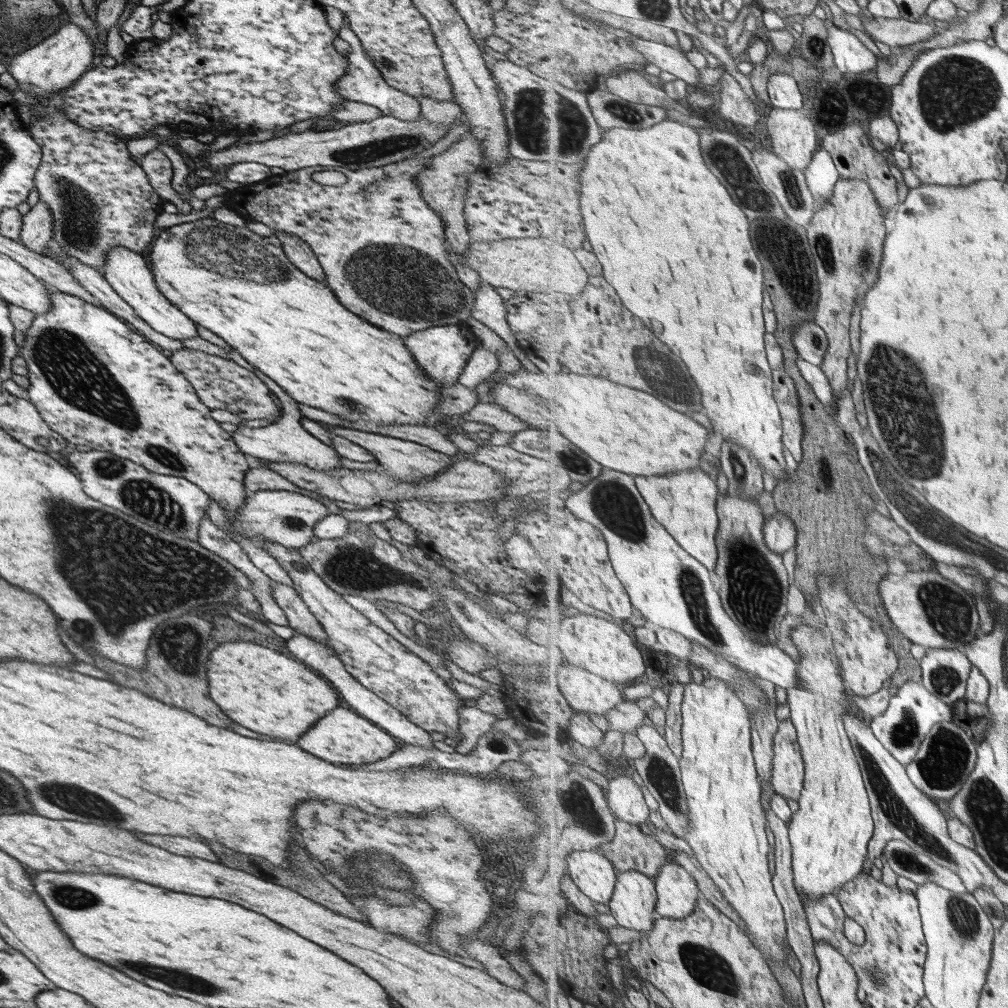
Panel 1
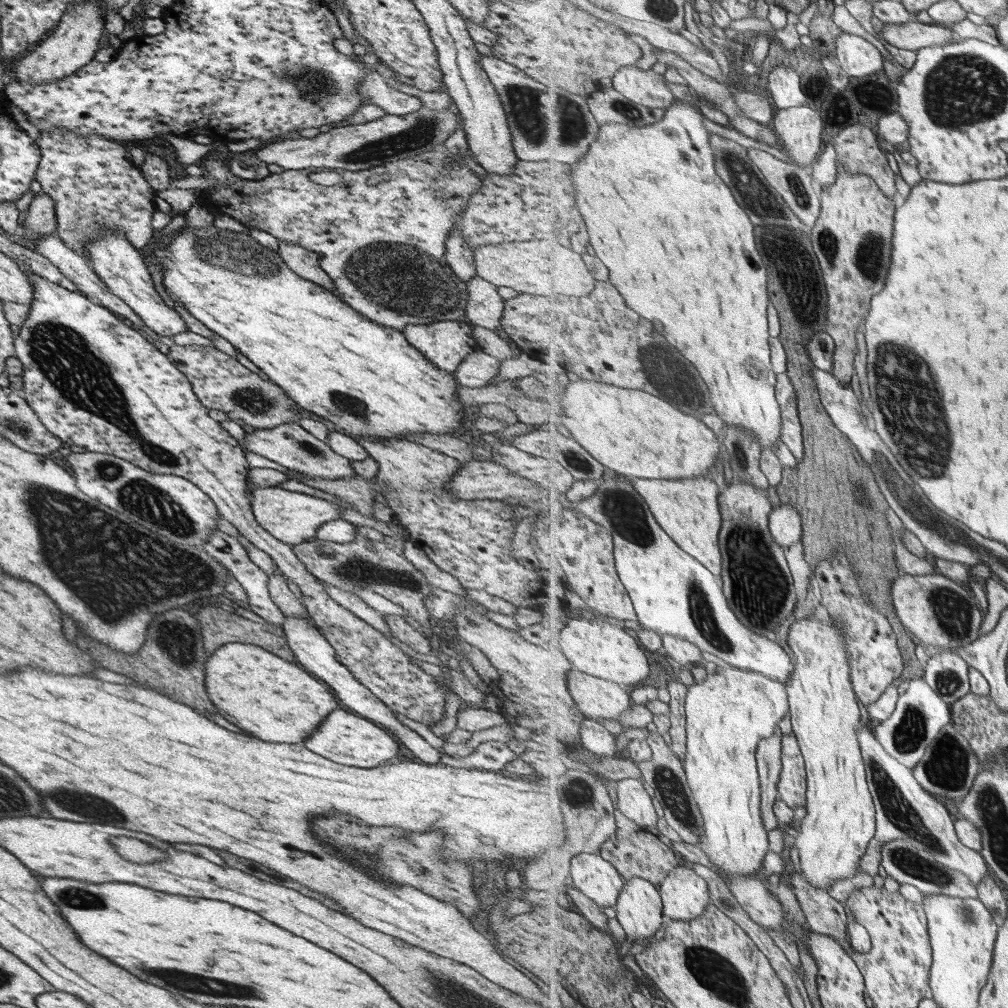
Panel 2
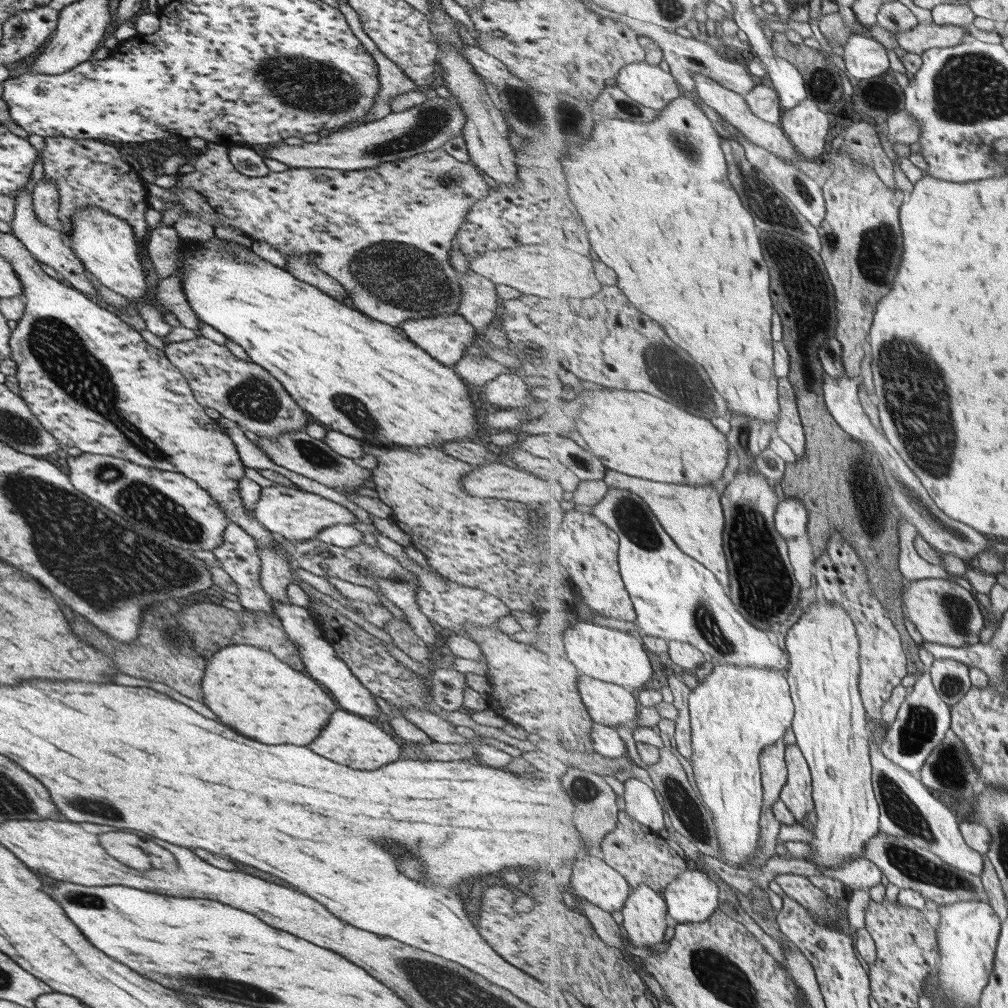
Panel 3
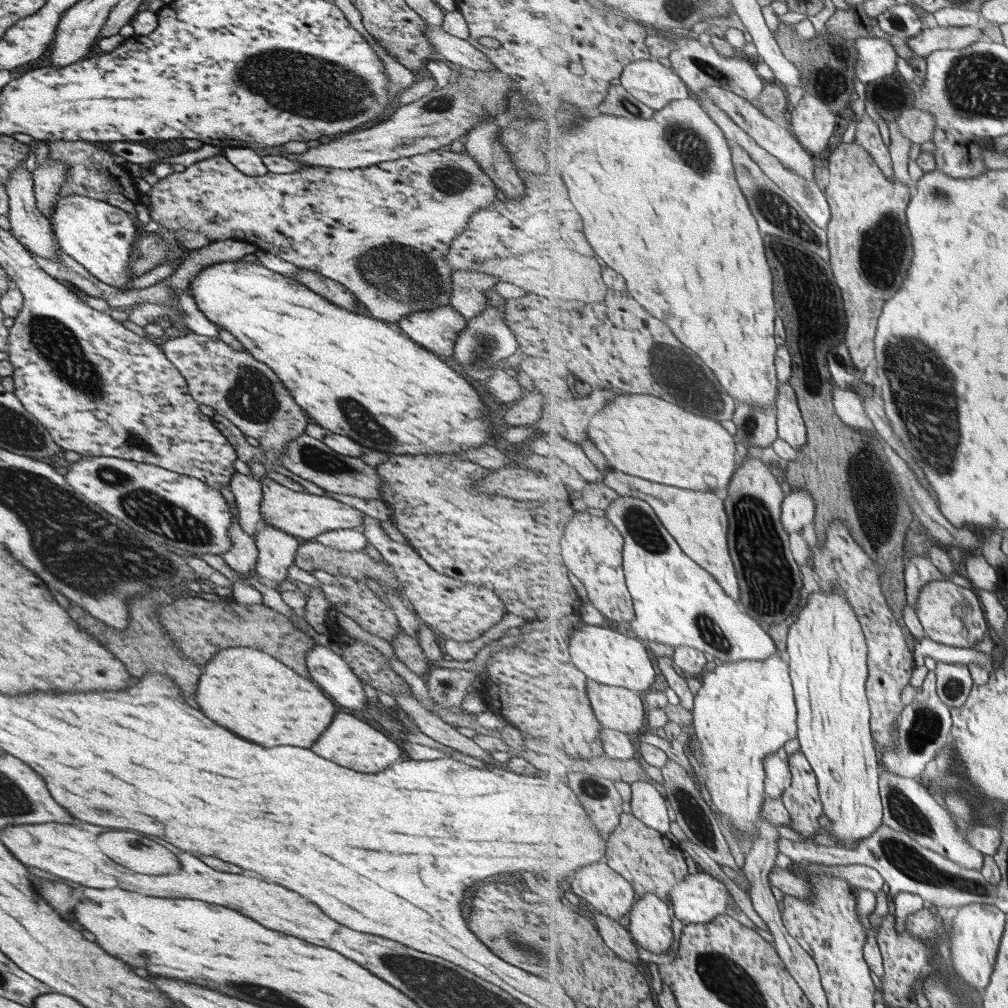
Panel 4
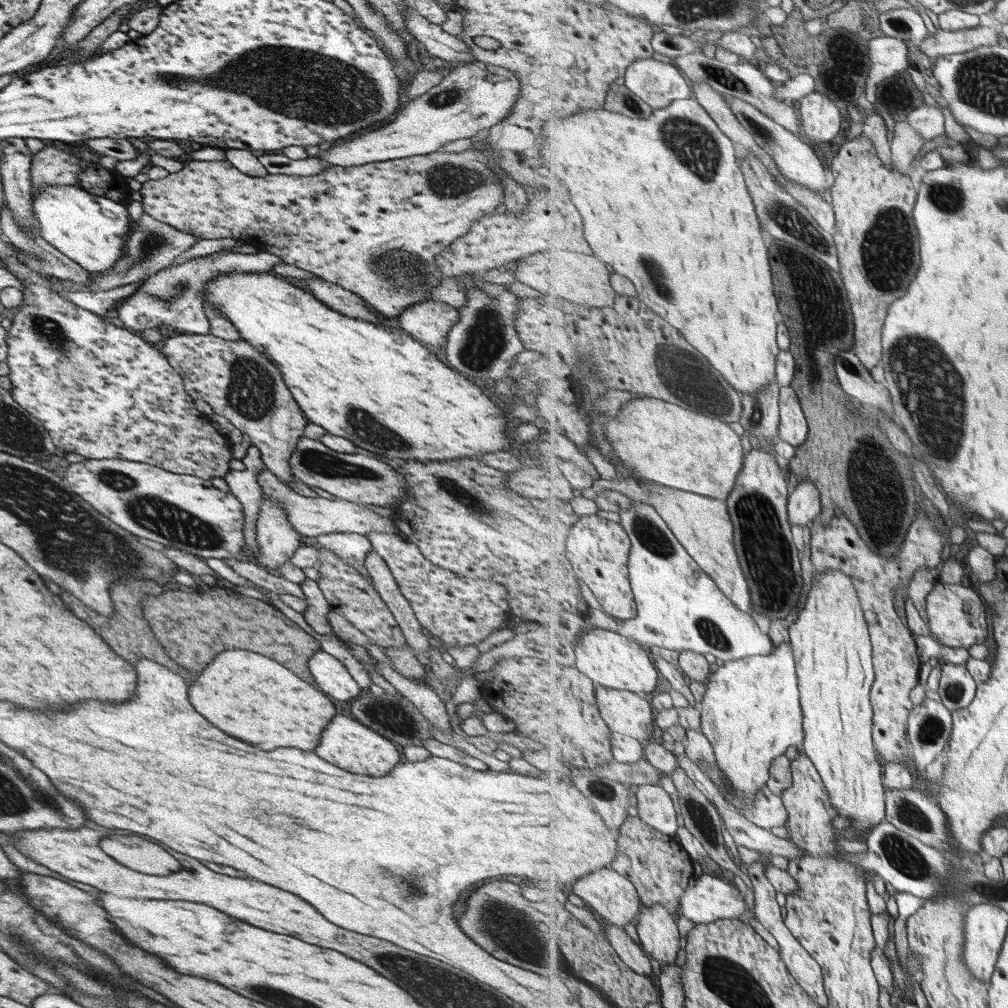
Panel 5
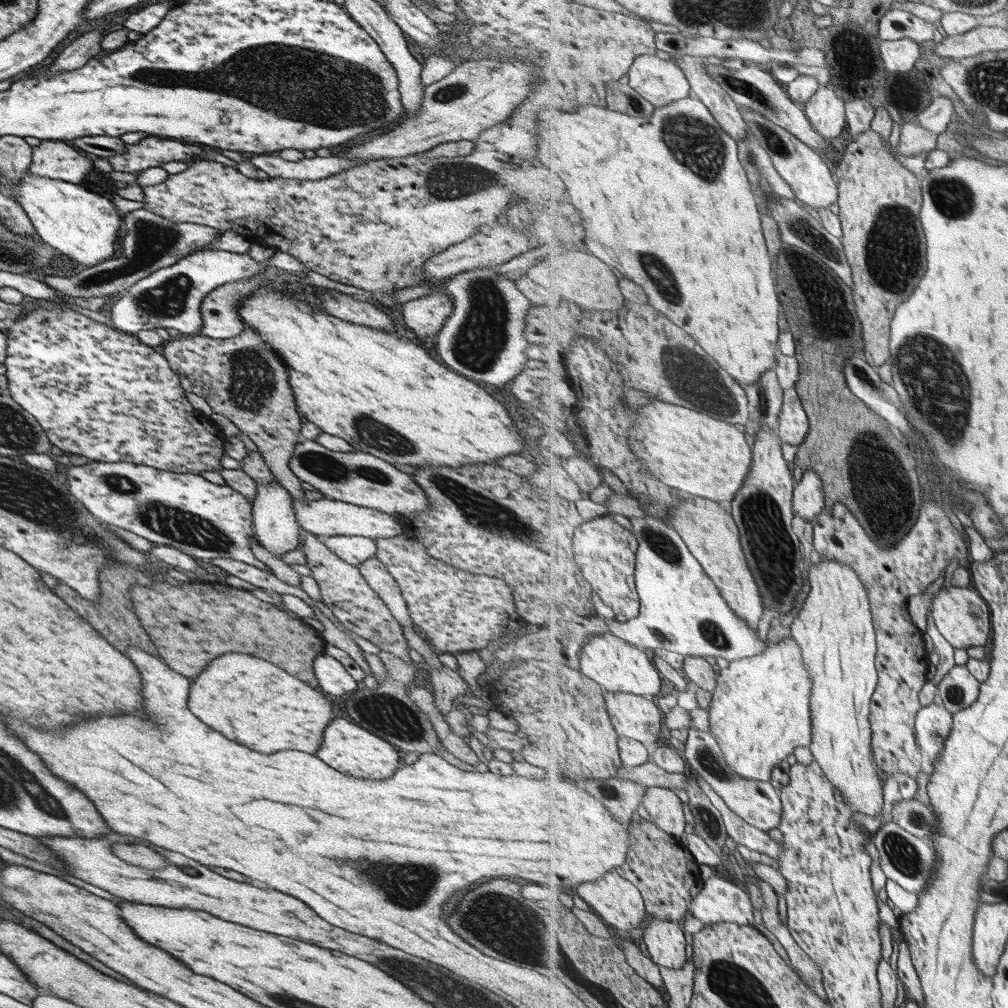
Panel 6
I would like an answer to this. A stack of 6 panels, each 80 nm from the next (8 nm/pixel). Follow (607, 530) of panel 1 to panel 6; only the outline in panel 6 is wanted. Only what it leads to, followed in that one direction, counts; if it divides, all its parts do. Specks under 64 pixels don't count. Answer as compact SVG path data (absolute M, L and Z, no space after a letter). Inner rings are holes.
M645 511L644 518L629 518L631 532L639 541L635 586L641 600L639 616L624 622L603 618L610 633L639 650L673 651L683 656L723 657L736 661L757 656L770 642L757 636L756 628L741 618L723 598L699 559L690 551L682 535L669 523Z

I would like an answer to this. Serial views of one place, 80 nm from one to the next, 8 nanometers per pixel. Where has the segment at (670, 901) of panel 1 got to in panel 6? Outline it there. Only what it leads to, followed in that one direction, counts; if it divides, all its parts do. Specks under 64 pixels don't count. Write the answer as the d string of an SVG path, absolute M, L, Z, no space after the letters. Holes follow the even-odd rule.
M723 878L702 879L701 889L693 898L691 915L705 925L731 922L739 925L755 924L755 906L743 888Z

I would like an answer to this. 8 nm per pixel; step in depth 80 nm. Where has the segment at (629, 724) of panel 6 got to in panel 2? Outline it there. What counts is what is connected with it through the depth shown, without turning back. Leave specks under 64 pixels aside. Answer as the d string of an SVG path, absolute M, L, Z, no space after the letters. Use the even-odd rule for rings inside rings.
M575 668L568 674L568 683L579 710L588 718L616 720L633 706L630 689L619 683L585 674Z

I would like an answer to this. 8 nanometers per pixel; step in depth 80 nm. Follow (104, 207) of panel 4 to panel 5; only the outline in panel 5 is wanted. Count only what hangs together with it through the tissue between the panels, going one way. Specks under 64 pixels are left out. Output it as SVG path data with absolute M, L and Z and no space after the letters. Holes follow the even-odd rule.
M31 182L31 185L32 213L34 214L34 220L39 225L37 233L45 242L48 242L55 250L58 250L73 262L76 262L88 273L100 273L110 269L114 262L120 259L121 248L127 242L131 232L131 219L123 204L89 194L75 185L47 185L41 187L38 191L33 189L33 182Z

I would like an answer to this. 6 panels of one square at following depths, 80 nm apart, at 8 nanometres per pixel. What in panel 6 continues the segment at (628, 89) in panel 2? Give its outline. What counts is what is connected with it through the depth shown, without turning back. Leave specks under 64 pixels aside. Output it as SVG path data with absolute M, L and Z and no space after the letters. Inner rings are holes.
M656 55L637 57L631 65L629 84L656 107L692 96L690 79L676 59L662 60Z

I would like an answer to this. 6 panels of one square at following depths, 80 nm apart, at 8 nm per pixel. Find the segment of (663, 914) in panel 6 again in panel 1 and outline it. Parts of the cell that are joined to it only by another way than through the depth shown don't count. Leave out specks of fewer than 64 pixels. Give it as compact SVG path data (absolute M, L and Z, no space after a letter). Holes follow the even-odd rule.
M617 818L616 829L615 838L599 850L611 859L617 871L636 870L655 879L662 868L672 862L672 852L656 841L652 834L641 832L635 823Z

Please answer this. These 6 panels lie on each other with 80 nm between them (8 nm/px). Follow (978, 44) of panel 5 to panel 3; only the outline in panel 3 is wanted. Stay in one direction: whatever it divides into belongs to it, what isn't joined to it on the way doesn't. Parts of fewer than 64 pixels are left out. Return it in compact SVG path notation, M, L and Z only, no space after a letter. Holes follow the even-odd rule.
M933 22L930 26L917 25L913 31L894 34L895 40L905 51L918 55L932 48L947 48L957 46L970 39L965 27L952 25L937 25Z

